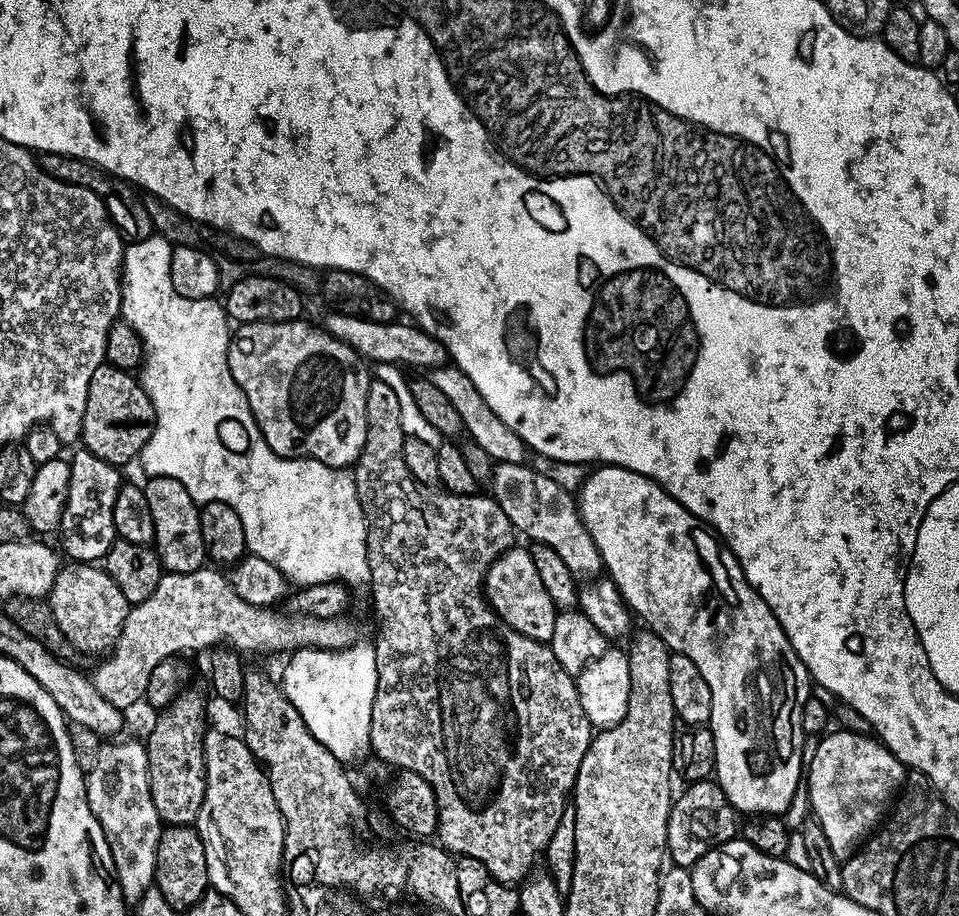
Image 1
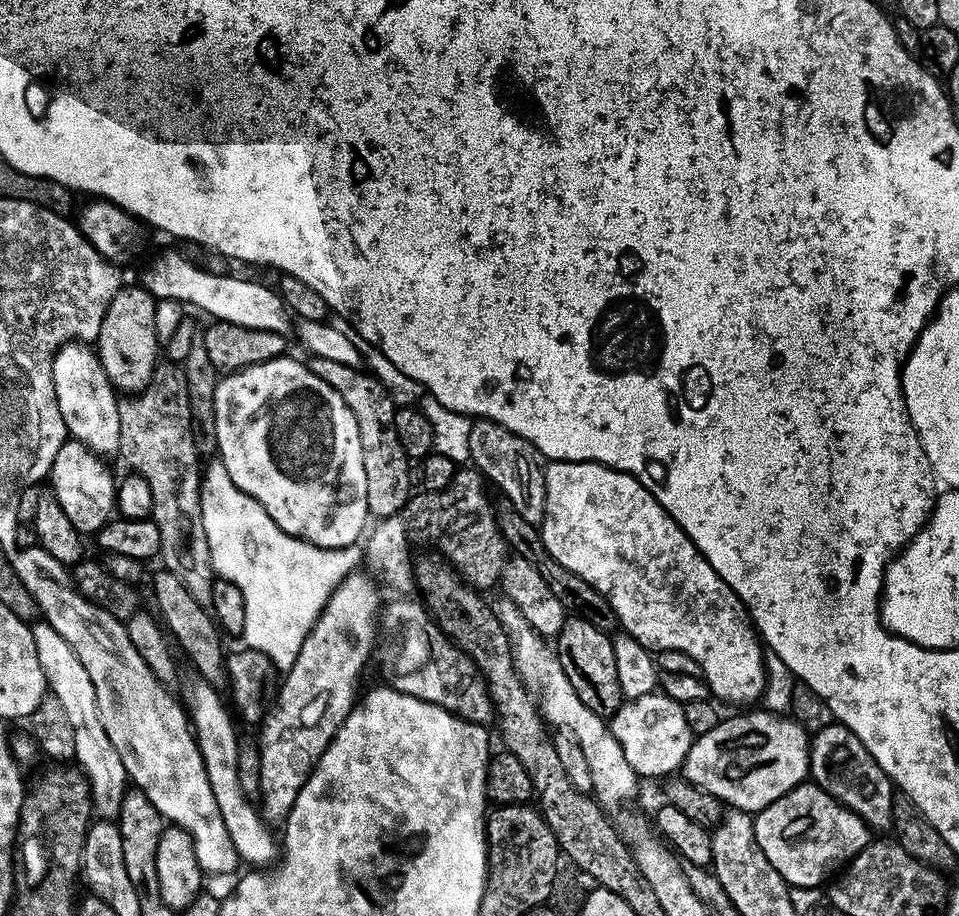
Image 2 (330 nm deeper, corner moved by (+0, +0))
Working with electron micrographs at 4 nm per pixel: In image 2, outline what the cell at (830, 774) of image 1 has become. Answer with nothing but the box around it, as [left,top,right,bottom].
[754,782,870,889]

